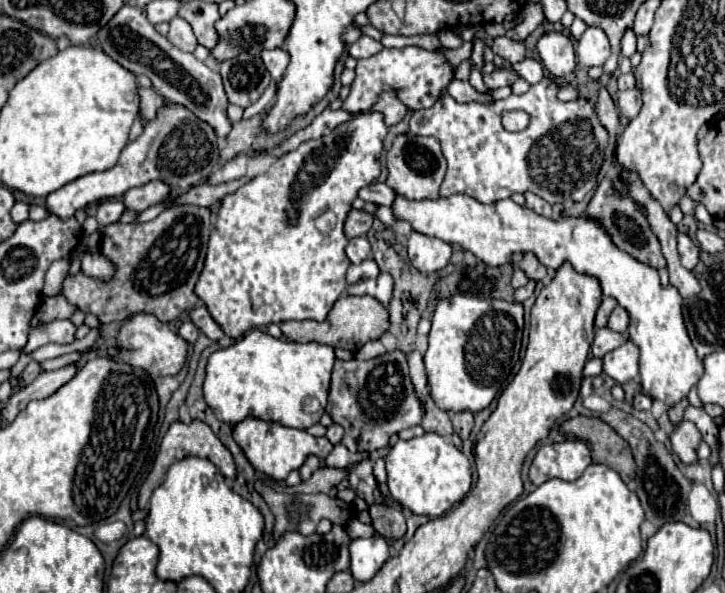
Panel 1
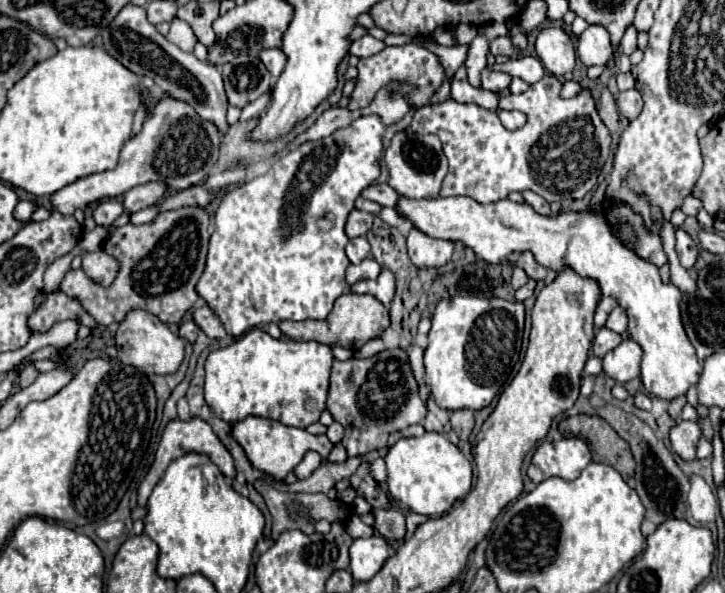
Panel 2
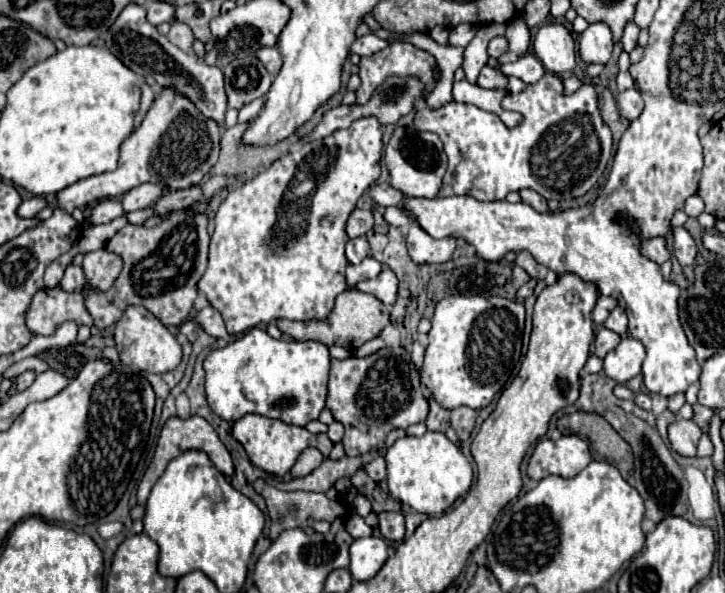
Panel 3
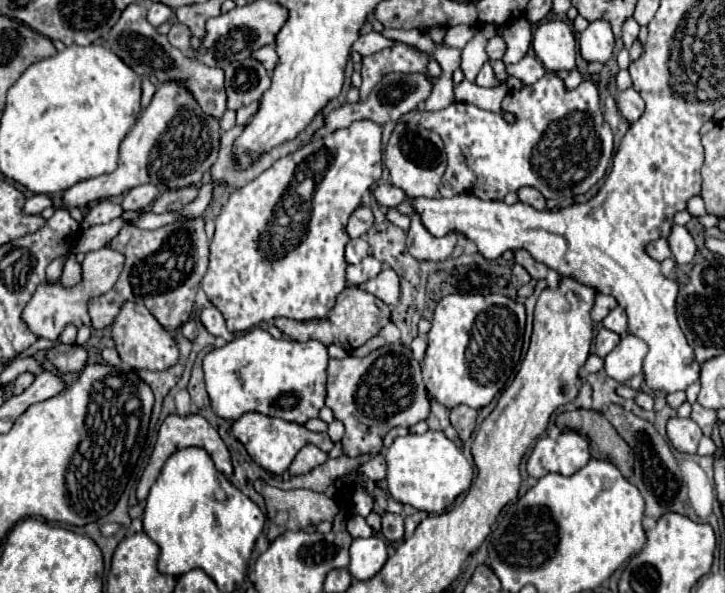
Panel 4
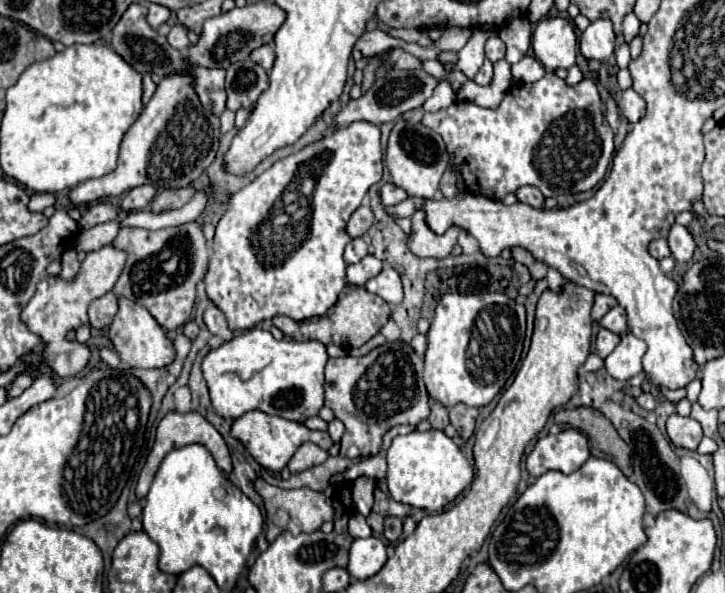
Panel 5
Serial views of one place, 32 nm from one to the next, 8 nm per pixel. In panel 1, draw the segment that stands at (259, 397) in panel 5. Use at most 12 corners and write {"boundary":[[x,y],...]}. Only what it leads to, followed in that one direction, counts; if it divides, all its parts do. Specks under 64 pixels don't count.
{"boundary":[[254,328],[208,358],[204,398],[230,426],[308,430],[332,346]]}

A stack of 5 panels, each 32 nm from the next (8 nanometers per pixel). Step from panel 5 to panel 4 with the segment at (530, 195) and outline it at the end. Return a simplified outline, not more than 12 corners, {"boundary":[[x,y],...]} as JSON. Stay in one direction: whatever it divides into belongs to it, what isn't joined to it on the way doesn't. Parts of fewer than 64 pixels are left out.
{"boundary":[[520,188],[522,202],[546,210],[546,200],[534,188]]}

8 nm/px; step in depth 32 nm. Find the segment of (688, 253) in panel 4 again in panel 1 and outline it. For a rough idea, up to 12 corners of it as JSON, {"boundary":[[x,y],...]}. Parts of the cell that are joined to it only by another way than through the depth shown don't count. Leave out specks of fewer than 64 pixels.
{"boundary":[[678,234],[678,254],[686,270],[698,264],[698,246]]}

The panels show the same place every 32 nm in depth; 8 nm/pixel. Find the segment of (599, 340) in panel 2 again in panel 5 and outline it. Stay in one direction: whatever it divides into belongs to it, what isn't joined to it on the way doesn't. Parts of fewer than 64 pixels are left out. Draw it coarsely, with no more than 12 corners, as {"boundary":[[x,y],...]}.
{"boundary":[[600,328],[596,354],[606,358],[620,342],[620,336]]}

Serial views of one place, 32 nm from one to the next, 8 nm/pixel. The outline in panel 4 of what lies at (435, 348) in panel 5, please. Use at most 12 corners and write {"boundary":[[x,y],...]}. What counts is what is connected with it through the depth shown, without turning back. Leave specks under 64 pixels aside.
{"boundary":[[456,292],[434,310],[422,380],[488,406],[516,370],[524,304]]}

